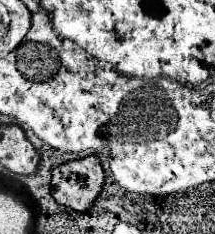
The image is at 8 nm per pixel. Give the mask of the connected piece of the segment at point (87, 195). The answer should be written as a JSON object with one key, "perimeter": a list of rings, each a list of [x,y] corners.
{"perimeter":[[[96,155],[68,161],[52,171],[52,195],[60,205],[86,213],[98,199],[104,179],[106,175]]]}

